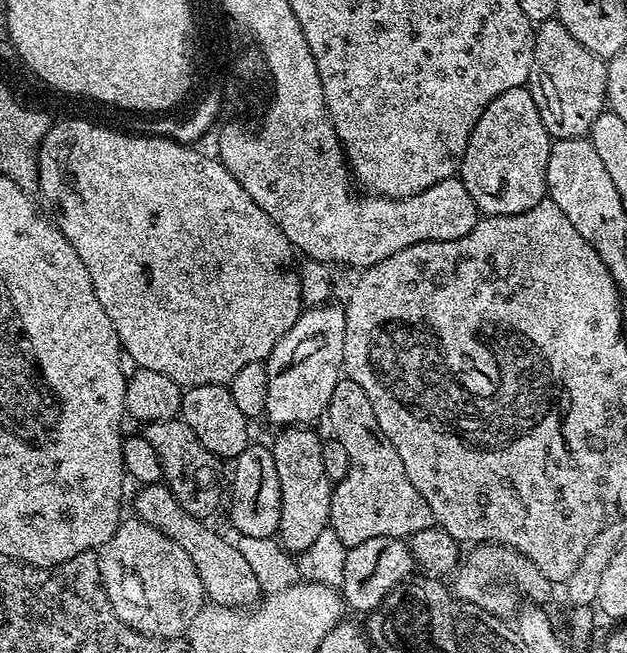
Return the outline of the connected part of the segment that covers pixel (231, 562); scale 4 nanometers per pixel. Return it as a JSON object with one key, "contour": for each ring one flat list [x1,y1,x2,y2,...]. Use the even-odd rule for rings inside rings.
{"contour":[[163,482,143,485,139,491,140,493,136,496,136,512,140,515,139,523,154,526,164,535,165,540,173,540,178,547,186,550,186,554,190,554,190,562,194,562,194,570,198,570,198,578,202,578,204,583,204,595,211,603,222,606,251,607,261,599,262,589,258,578,254,575,254,570,247,564,246,558,239,553,236,545,226,542,223,531,215,532,208,522,186,511,178,502,178,498,174,498,167,484]]}

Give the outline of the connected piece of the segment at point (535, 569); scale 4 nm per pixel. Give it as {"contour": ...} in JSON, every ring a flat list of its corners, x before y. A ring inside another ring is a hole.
{"contour":[[485,542,471,545,463,553,451,577,450,587,459,600,482,606,482,610,497,618,508,618,508,615,511,617,519,613,525,602,544,602,554,585,545,578,537,564,530,562,530,558,526,558,518,550,505,544]]}

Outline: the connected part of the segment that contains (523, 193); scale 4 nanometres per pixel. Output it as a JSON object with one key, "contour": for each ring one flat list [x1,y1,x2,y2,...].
{"contour":[[527,87,506,90,486,106,478,126,466,142,458,179,470,190,477,213,484,216,522,214,545,199,548,191,546,166,554,141,542,122,540,107]]}

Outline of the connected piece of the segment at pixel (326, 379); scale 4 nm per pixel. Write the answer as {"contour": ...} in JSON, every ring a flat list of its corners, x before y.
{"contour":[[336,302,301,311,298,322,268,355,268,389,264,416,276,426,308,426,325,415,334,394,334,386,342,379,346,318,343,307]]}

